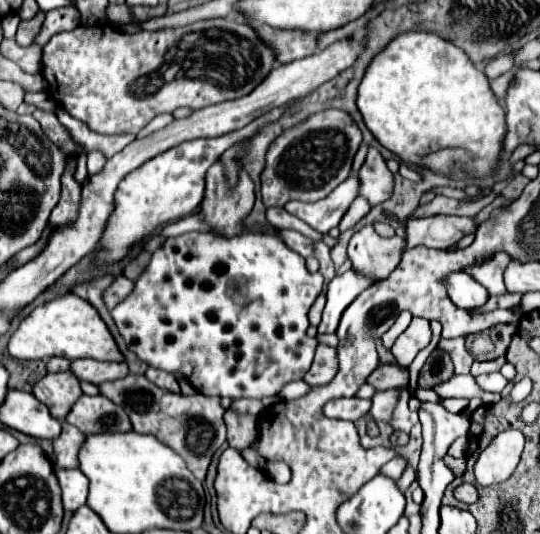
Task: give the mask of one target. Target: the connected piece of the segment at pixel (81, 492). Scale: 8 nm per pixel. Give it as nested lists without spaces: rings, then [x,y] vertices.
[[[56,470],[60,488],[62,488],[62,502],[66,512],[76,512],[80,506],[86,504],[88,498],[88,478],[82,470]]]

